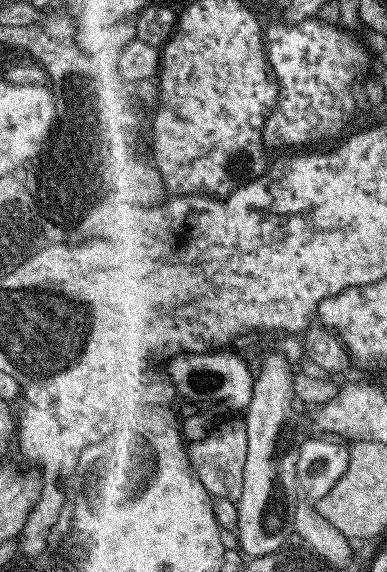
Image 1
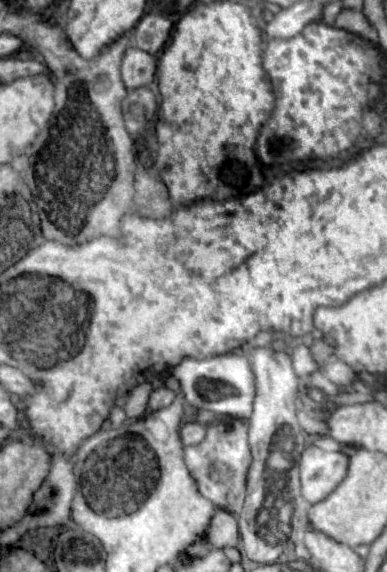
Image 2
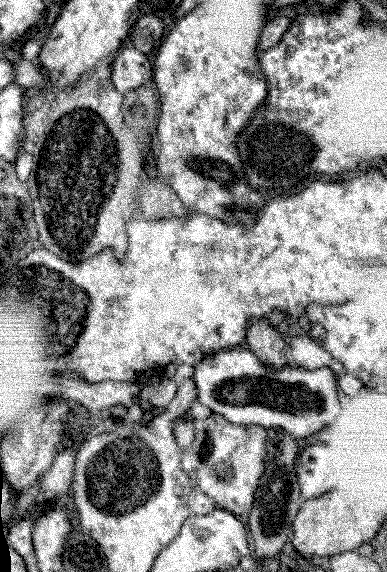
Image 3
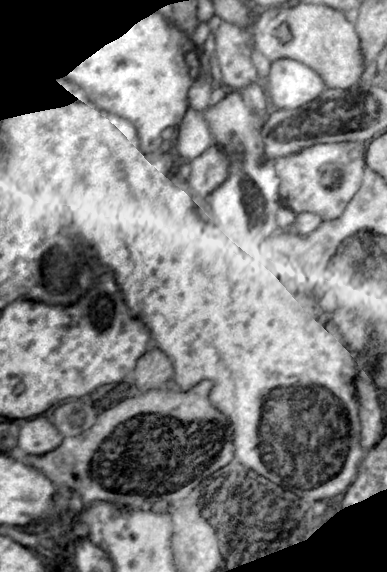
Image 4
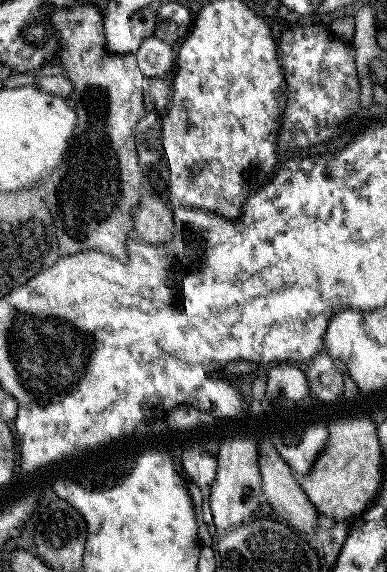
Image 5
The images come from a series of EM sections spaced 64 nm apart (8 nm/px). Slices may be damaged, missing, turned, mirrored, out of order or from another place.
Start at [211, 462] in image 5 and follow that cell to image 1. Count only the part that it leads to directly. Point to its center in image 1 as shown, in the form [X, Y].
[227, 515]

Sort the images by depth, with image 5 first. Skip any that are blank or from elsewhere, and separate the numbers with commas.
5, 1, 2, 4, 3

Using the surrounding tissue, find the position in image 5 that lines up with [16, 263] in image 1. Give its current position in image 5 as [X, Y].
[27, 278]

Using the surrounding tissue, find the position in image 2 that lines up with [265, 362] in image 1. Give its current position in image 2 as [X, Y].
[265, 370]

